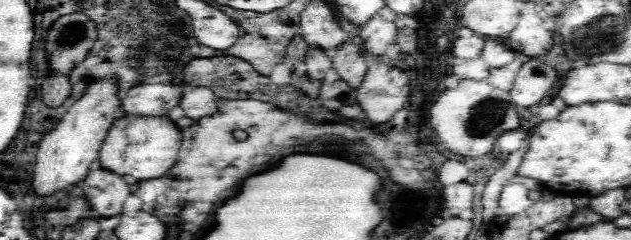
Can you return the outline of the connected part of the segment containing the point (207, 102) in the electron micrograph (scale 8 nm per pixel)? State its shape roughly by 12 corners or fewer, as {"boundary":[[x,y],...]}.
{"boundary":[[181,85],[181,109],[191,119],[217,113],[209,87]]}

